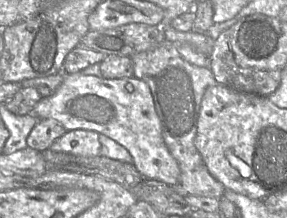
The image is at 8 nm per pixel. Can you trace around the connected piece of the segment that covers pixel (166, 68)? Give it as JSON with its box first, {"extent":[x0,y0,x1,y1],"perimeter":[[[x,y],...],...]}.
{"extent":[131,40,225,199],"perimeter":[[[164,40],[150,50],[136,53],[131,59],[134,77],[145,81],[151,90],[164,142],[179,164],[180,176],[173,185],[174,190],[183,197],[194,195],[220,199],[225,187],[209,173],[194,145],[202,97],[207,88],[217,84],[213,73],[209,67],[195,66],[184,60],[177,51],[176,44],[169,40]]]}

